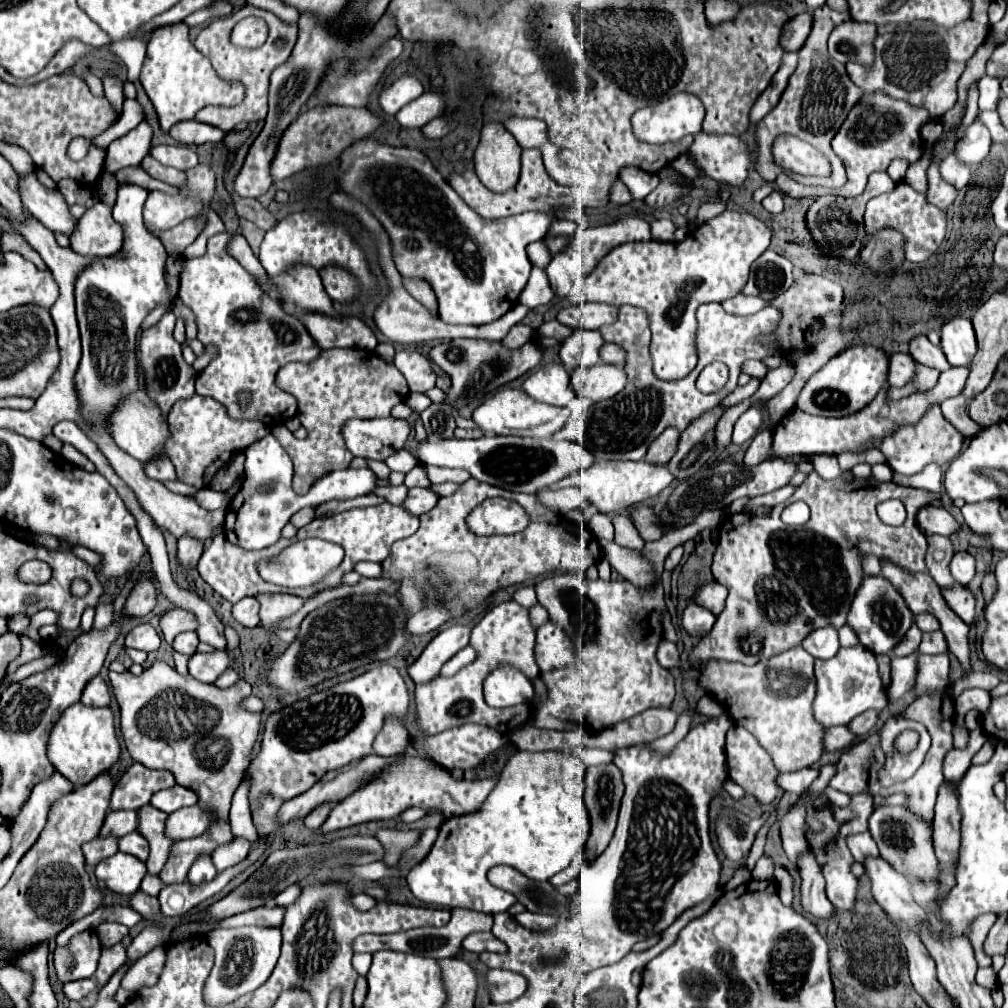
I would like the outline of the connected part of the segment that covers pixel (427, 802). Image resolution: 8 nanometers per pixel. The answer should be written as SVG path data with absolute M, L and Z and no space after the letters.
M402 755L390 769L380 773L380 779L374 779L372 783L360 787L356 793L340 801L328 815L328 819L322 823L320 833L330 833L338 829L346 829L352 825L368 823L368 821L386 821L396 819L400 813L404 813L408 807L424 807L426 811L438 809L444 813L444 817L452 815L466 815L474 813L482 807L484 799L492 791L496 783L496 777L492 779L474 779L474 781L454 781L450 773L440 767L438 763Z

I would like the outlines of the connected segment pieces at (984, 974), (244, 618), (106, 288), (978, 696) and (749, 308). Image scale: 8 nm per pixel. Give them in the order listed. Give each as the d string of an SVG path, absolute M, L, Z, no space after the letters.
M992 966L979 968L975 976L975 982L982 987L993 990L997 987L997 973Z
M244 597L232 607L232 617L244 625L244 627L256 627L256 613L258 613L258 601L254 597Z
M118 185L114 219L124 229L124 247L114 257L96 259L76 277L76 315L82 335L82 361L76 373L76 389L84 405L84 415L100 425L106 425L106 415L114 411L126 393L138 389L136 333L144 317L172 297L164 281L168 253L142 221L146 195L148 191L144 187Z
M966 689L962 695L956 697L956 721L964 725L964 715L968 709L978 709L978 711L988 711L990 707L990 695L984 689Z
M736 295L728 301L722 303L722 307L732 313L732 315L754 315L756 311L768 307L766 301L758 299L758 297L746 297L746 295Z

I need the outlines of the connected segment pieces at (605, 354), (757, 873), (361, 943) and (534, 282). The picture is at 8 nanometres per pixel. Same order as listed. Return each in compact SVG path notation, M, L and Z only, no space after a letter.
M604 343L604 347L600 349L600 361L602 363L610 363L610 365L618 365L622 367L626 361L626 353L620 345L614 343Z
M762 855L751 872L752 879L774 879L774 863Z
M452 909L452 919L444 927L424 927L424 929L410 929L410 931L400 931L392 935L360 935L352 943L354 953L376 953L382 949L390 951L402 951L402 953L412 953L420 957L432 957L432 959L444 959L444 957L454 957L456 951L460 949L460 943L468 933L476 931L490 931L492 929L492 915L470 911L470 909Z
M534 267L534 269L532 269L532 275L530 275L530 281L528 281L526 289L524 289L522 295L520 295L520 303L534 309L534 307L538 307L538 305L546 305L546 303L552 301L552 299L554 299L554 293L552 293L550 283L546 281L544 269Z

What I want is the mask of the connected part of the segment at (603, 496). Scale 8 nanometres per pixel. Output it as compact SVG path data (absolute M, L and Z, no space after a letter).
M644 459L642 461L596 461L590 469L570 475L554 483L550 489L578 487L600 513L612 513L612 511L628 509L650 497L656 497L664 487L672 483L672 479L674 477L666 465L652 465L652 463L646 463Z

